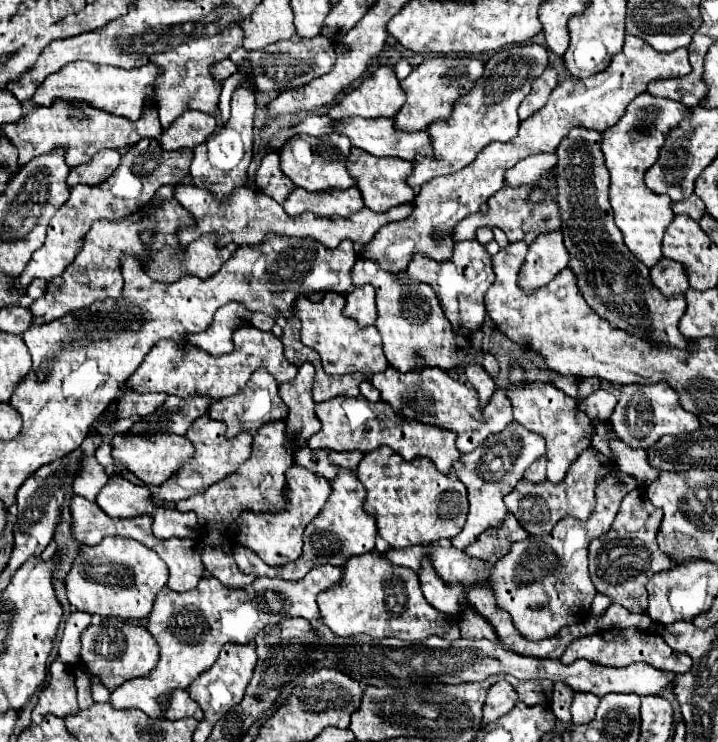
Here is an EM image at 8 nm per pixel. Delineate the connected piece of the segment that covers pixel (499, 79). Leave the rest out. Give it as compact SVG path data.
M533 43L517 47L513 45L493 53L491 59L485 63L483 77L475 83L471 91L455 101L449 119L439 119L427 127L433 145L433 157L425 157L419 153L415 155L413 173L405 179L407 185L415 189L431 181L433 177L451 175L467 167L485 145L493 141L511 141L519 129L517 109L521 101L529 95L533 77L539 77L547 65L547 49Z

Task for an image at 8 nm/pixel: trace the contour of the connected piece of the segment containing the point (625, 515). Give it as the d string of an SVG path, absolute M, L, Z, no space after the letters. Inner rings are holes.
M635 489L633 493L629 493L629 497L625 497L625 501L621 503L619 507L619 513L609 529L609 533L597 537L591 541L589 545L589 573L591 573L591 581L595 583L597 591L611 597L613 603L619 603L623 605L625 609L629 609L631 613L645 613L647 609L647 581L659 573L659 571L667 571L671 569L673 561L671 557L667 557L667 553L663 553L657 545L657 531L659 531L659 525L661 525L661 509L657 511L651 501L645 497L645 491L643 489Z

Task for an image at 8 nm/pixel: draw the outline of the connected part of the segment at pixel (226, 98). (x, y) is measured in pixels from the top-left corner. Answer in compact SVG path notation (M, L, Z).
M241 73L231 75L231 77L223 83L223 89L221 89L221 97L219 97L219 110L222 125L225 125L230 118L231 95L233 95L233 89L237 89L237 77L241 77Z

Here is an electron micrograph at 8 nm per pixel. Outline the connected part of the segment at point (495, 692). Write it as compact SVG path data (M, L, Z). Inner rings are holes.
M497 681L495 685L491 685L489 693L487 693L487 703L483 709L483 725L497 721L497 717L509 713L509 709L513 709L517 701L517 693L511 687L511 683L507 681Z

